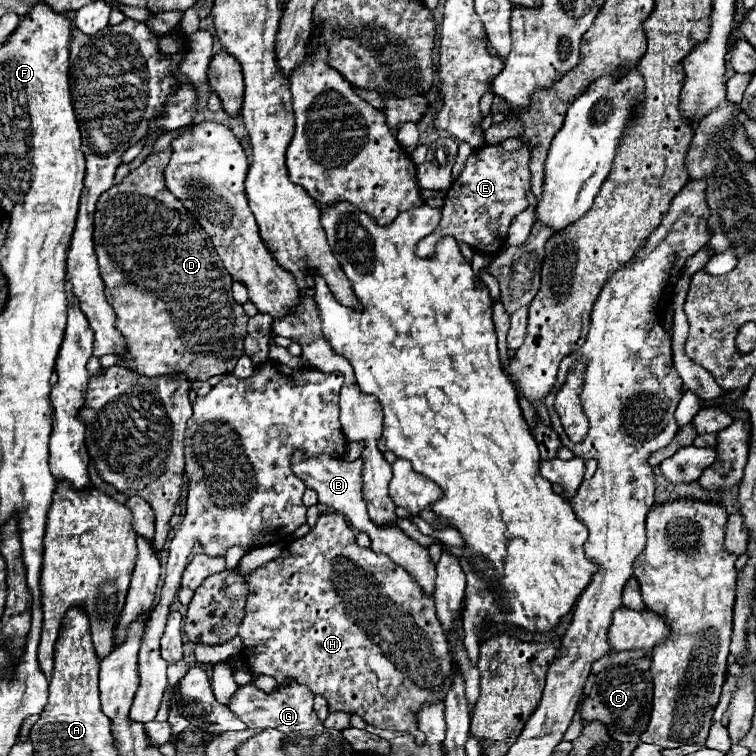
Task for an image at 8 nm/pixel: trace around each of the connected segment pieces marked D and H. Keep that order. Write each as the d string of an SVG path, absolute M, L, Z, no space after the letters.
M172 148L150 154L120 184L114 184L100 196L94 218L94 244L106 284L104 294L116 312L116 328L124 334L128 356L132 358L124 360L124 366L150 378L186 374L188 380L206 382L212 376L230 374L244 354L242 344L248 314L232 298L232 276L220 264L210 236L206 236L190 210L166 188L164 168L170 156Z
M328 514L328 516L320 516L316 526L304 538L290 542L276 560L268 562L264 568L256 570L250 578L246 579L246 582L249 594L238 636L244 640L246 648L242 652L246 654L248 666L252 668L254 674L268 674L268 676L276 678L278 684L280 684L280 680L294 678L298 684L308 686L312 694L324 696L328 700L330 710L344 710L350 714L358 712L364 718L364 722L368 722L368 724L374 724L384 730L408 732L408 734L416 736L418 744L424 742L424 736L420 736L420 732L416 732L416 724L412 724L412 712L416 712L416 704L424 704L424 700L444 700L444 692L448 692L448 684L452 684L452 662L448 660L448 644L444 640L442 624L436 618L434 600L426 598L424 592L420 592L416 580L412 580L412 576L408 576L408 572L404 572L404 568L394 564L384 554L376 554L370 548L360 548L356 544L354 530L346 524L346 520L338 514Z

